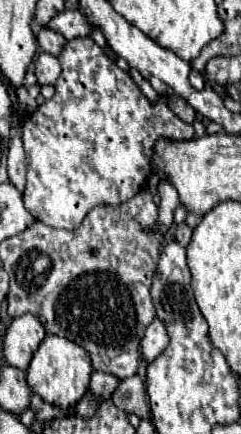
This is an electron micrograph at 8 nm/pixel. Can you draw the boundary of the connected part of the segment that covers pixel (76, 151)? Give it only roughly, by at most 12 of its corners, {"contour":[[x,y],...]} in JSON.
{"contour":[[91,38],[27,114],[25,208],[75,230],[191,140]]}

